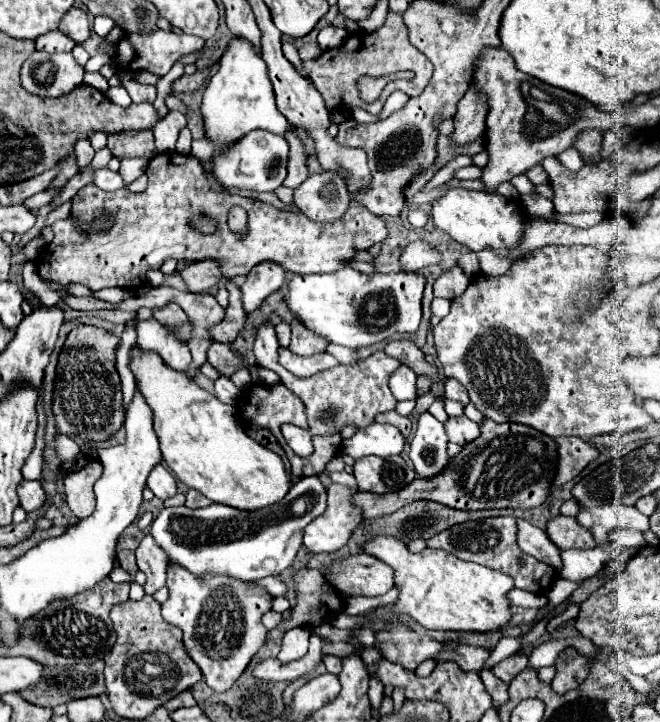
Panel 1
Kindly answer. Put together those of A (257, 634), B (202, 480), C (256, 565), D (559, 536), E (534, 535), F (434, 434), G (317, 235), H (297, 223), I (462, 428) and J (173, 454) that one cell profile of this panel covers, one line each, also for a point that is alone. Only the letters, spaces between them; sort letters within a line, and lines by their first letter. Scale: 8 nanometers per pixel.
A
B J
C
D
E
F
G H
I

